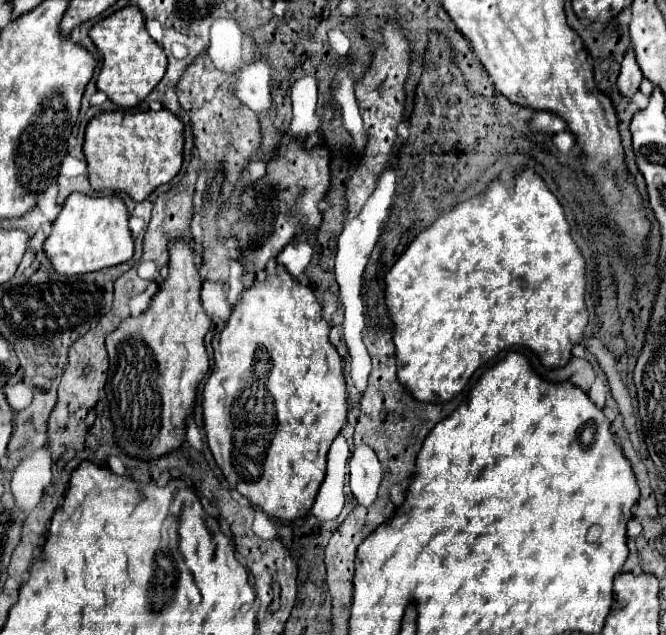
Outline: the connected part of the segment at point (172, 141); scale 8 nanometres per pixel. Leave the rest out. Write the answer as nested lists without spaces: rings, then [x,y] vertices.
[[[170,111],[102,113],[86,125],[84,157],[88,163],[88,181],[94,191],[112,189],[130,195],[136,203],[144,201],[156,187],[168,183],[182,165],[182,121]]]

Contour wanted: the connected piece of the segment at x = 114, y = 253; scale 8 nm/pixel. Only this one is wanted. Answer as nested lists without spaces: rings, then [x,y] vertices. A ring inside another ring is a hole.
[[[72,193],[52,223],[52,233],[44,241],[44,253],[60,275],[92,273],[130,261],[134,255],[134,241],[128,229],[126,205],[114,195],[88,197],[82,193]]]

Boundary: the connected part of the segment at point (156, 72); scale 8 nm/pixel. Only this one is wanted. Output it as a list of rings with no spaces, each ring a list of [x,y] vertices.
[[[128,5],[98,25],[90,29],[90,39],[96,45],[100,57],[102,57],[102,69],[96,81],[98,91],[106,93],[108,99],[122,107],[130,109],[146,99],[146,95],[158,85],[158,81],[164,77],[166,71],[166,53],[164,49],[150,39],[150,35],[144,29],[144,17],[140,13],[140,7]]]

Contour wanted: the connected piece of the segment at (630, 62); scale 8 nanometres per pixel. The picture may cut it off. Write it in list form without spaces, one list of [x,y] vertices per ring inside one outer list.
[[[632,49],[624,55],[624,61],[622,61],[622,69],[620,69],[620,75],[618,75],[618,91],[624,99],[632,99],[634,93],[638,91],[640,87],[640,81],[644,79],[644,75],[640,73],[640,67],[636,65],[636,57],[632,57]]]

